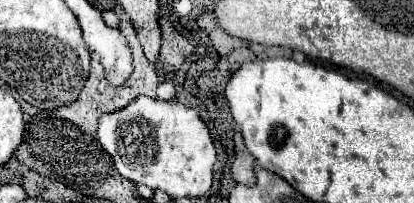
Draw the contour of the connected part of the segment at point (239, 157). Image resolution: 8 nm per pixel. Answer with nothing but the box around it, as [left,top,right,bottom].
[230,134,256,186]

